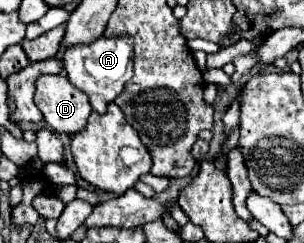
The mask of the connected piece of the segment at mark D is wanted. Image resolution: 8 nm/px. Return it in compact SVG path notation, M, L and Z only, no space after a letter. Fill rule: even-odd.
M43 74L35 80L35 106L57 134L83 130L91 114L87 94L71 86L63 74Z

